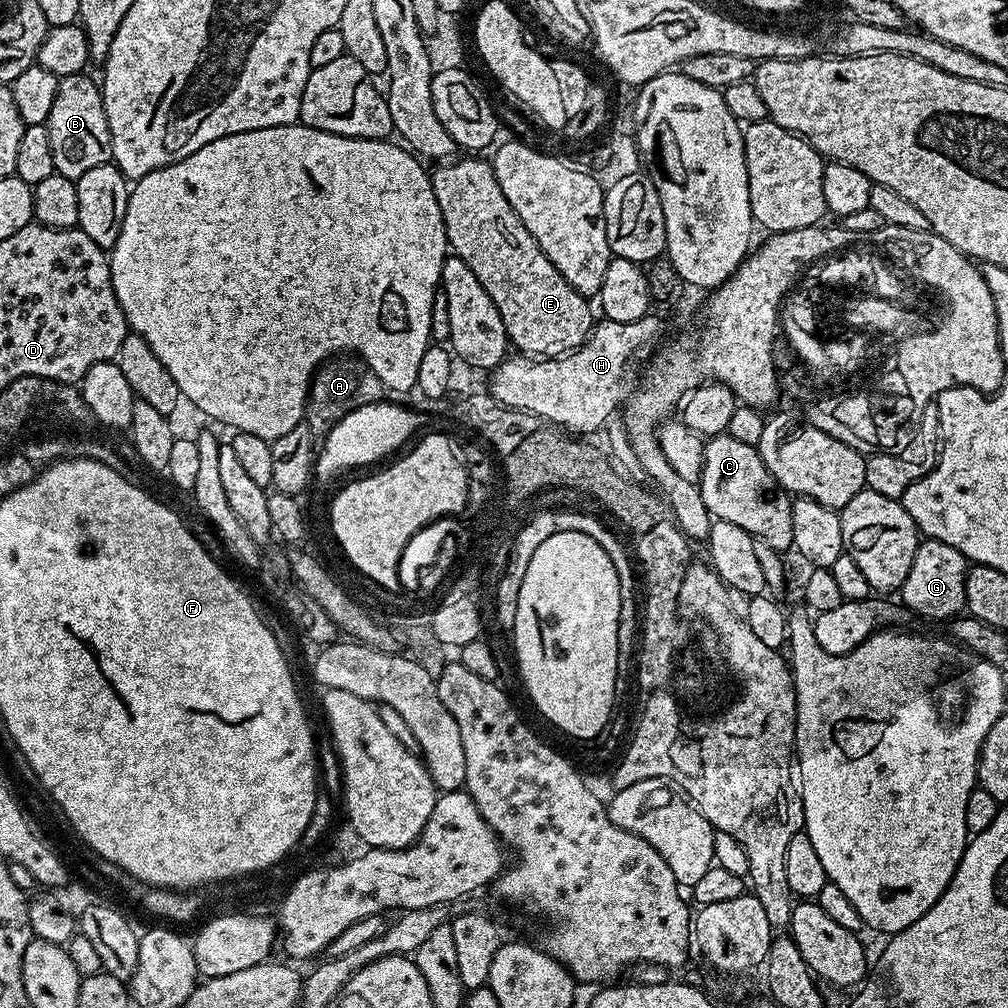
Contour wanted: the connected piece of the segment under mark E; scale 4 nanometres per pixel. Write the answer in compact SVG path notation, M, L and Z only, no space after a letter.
M484 158L460 159L441 163L430 172L434 198L438 198L438 210L442 210L442 222L446 226L449 249L474 270L474 278L478 278L482 290L490 294L490 302L494 302L511 347L517 353L533 358L555 358L576 351L583 346L594 327L589 297L574 290L574 286L562 278L554 262L546 258L530 230L526 230L522 218L518 218L510 202L506 202L506 194L502 194L502 186L498 186L498 178L494 178L491 163Z

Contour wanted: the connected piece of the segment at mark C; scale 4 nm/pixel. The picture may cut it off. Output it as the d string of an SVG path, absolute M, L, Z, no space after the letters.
M733 434L711 437L704 446L704 465L698 481L699 503L706 506L713 520L742 526L753 540L766 542L775 552L784 554L794 542L794 518L789 493L766 470L759 447L747 444Z

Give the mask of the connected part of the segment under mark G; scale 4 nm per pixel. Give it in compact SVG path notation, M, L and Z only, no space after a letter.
M921 539L914 562L910 562L910 574L906 574L906 582L898 589L899 599L909 613L915 615L917 612L920 616L933 616L936 620L945 621L959 617L966 608L969 567L970 561L954 550L954 546L946 546L946 542L937 540Z

